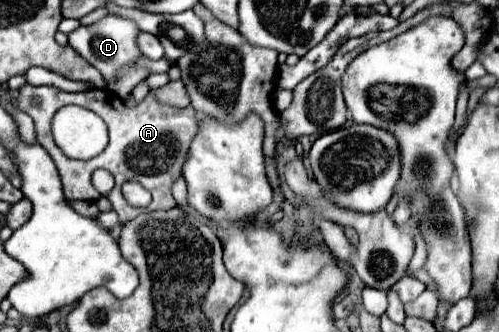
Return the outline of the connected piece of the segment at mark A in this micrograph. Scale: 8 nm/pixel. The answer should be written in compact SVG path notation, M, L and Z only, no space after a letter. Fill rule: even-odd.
M26 84L18 96L18 108L24 110L34 120L38 142L52 156L52 160L60 172L64 196L70 202L72 200L96 202L100 198L100 192L92 186L90 178L92 178L92 172L96 168L106 168L116 178L116 186L112 188L112 192L106 198L112 202L116 214L120 216L120 222L130 222L132 218L136 218L142 212L142 208L130 210L128 204L124 202L122 192L120 192L120 186L124 180L138 180L144 188L148 188L152 192L152 202L144 208L144 212L168 210L168 208L176 206L170 188L176 182L176 178L182 176L182 166L188 158L188 146L198 130L196 110L192 106L188 106L188 108L164 106L164 104L156 102L154 90L150 90L148 96L140 104L126 106L126 104L122 104L122 100L114 92L106 92L100 88L90 88L90 90L84 90L78 94L68 94L56 86ZM34 100L38 100L38 106L34 106ZM68 104L88 108L88 110L96 112L108 124L110 144L106 146L106 150L100 156L82 162L82 160L72 160L72 158L60 154L60 148L54 144L54 138L52 138L52 116L56 114L56 110L60 110L60 106L68 106Z

